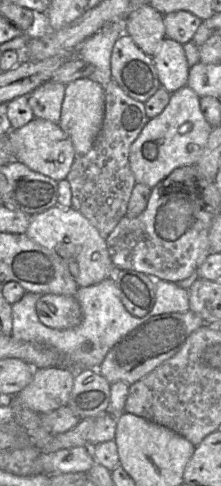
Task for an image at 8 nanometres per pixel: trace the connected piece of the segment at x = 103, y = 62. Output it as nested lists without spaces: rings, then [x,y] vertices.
[[[116,21],[103,26],[79,47],[77,57],[93,66],[89,79],[106,87],[111,76],[112,48],[120,35],[125,33],[126,21]]]

